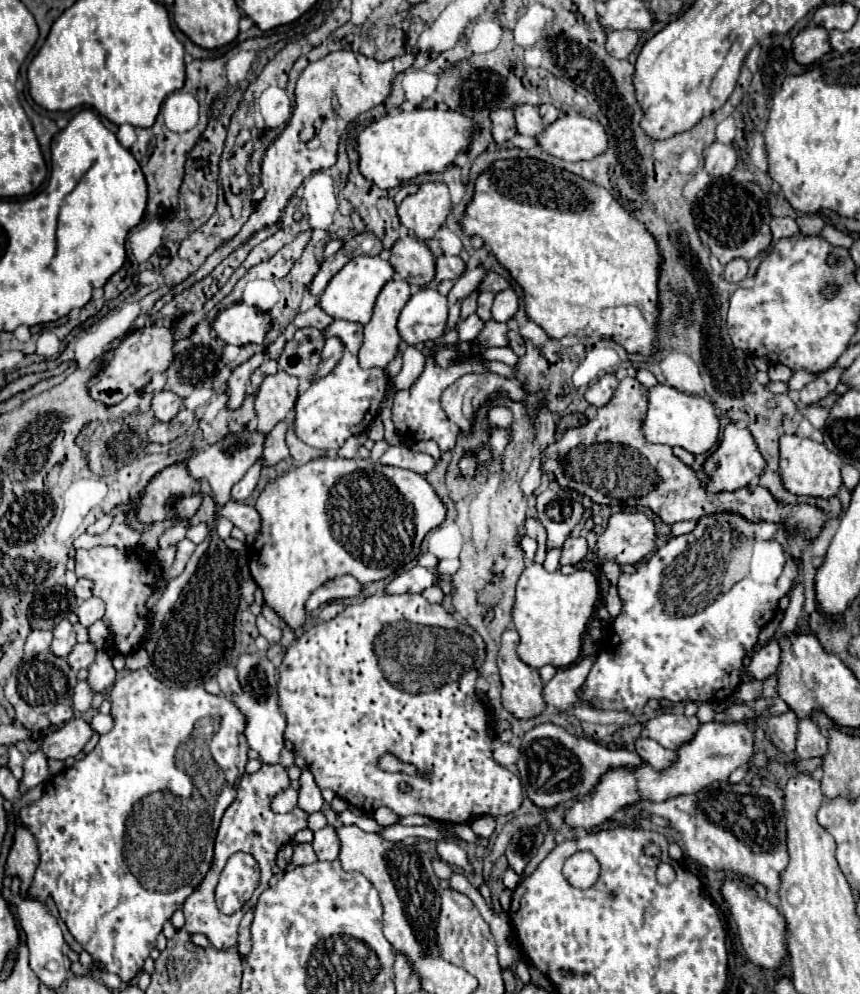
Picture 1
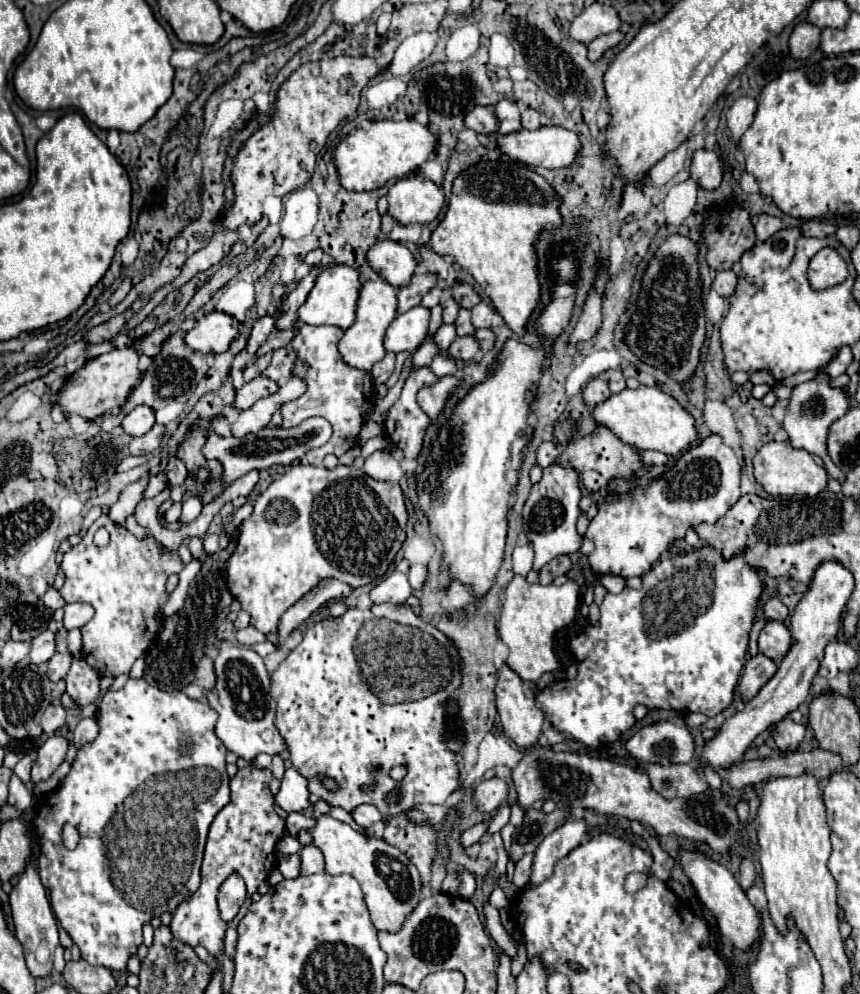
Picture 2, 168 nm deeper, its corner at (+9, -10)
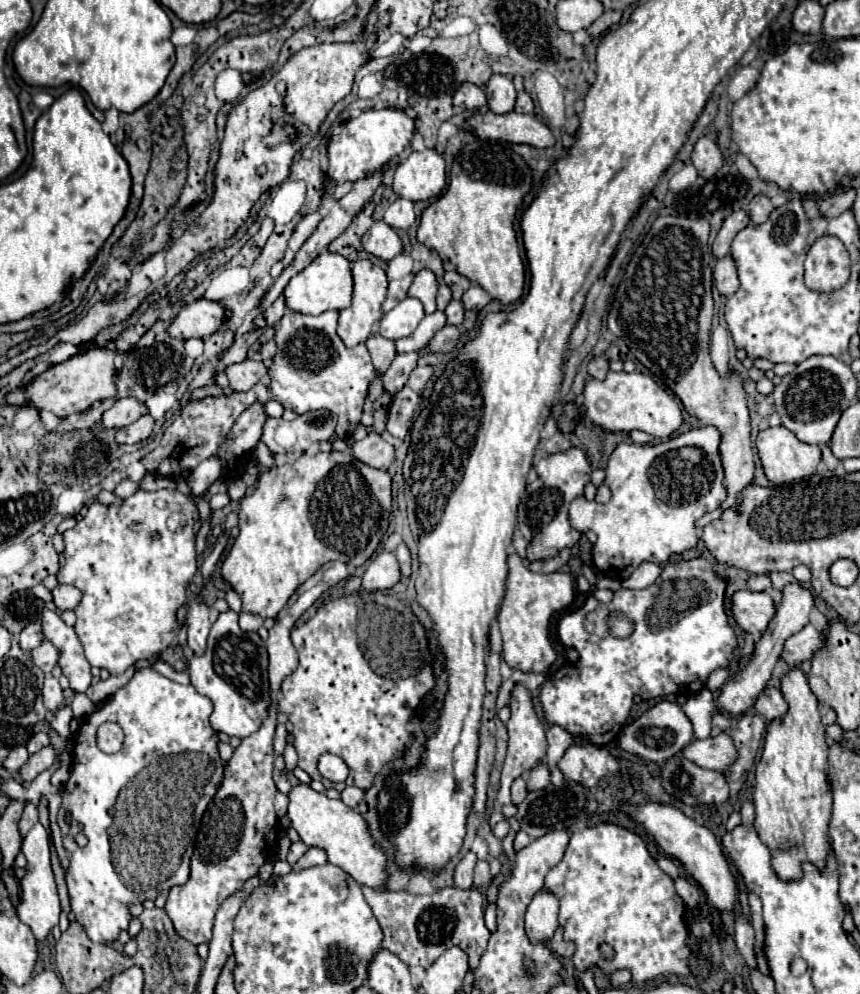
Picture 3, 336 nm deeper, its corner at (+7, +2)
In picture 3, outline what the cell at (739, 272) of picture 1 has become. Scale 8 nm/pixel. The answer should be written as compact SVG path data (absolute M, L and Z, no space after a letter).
M727 255L725 259L717 261L717 267L713 269L713 281L715 287L723 297L733 295L739 289L739 277L737 277L737 267L735 261Z

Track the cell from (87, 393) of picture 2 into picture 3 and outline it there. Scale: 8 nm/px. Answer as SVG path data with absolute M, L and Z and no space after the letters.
M91 349L77 353L59 365L51 365L47 371L37 375L25 389L17 389L5 395L9 405L31 405L39 411L51 411L57 417L65 419L67 415L81 413L89 409L95 401L115 397L115 371L113 357L117 351L111 349Z

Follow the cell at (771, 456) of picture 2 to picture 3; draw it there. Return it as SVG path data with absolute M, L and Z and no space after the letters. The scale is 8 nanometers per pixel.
M767 427L763 431L759 431L757 439L755 439L755 447L759 451L759 459L763 463L765 475L773 485L781 485L781 483L791 483L791 481L799 481L805 477L811 477L821 461L821 451L817 445L809 445L799 441L789 429L785 427Z

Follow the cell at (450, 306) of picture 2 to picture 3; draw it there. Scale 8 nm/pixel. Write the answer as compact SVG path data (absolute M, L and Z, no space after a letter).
M439 281L439 291L437 291L437 309L439 309L439 311L445 311L445 307L447 307L449 301L451 301L451 289L449 289L443 281Z

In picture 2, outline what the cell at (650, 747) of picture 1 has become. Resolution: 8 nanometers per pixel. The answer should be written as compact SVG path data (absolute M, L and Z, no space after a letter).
M647 763L645 773L649 775L653 789L667 799L689 797L689 795L707 791L707 783L695 771L693 765L667 765L665 767L659 763Z

